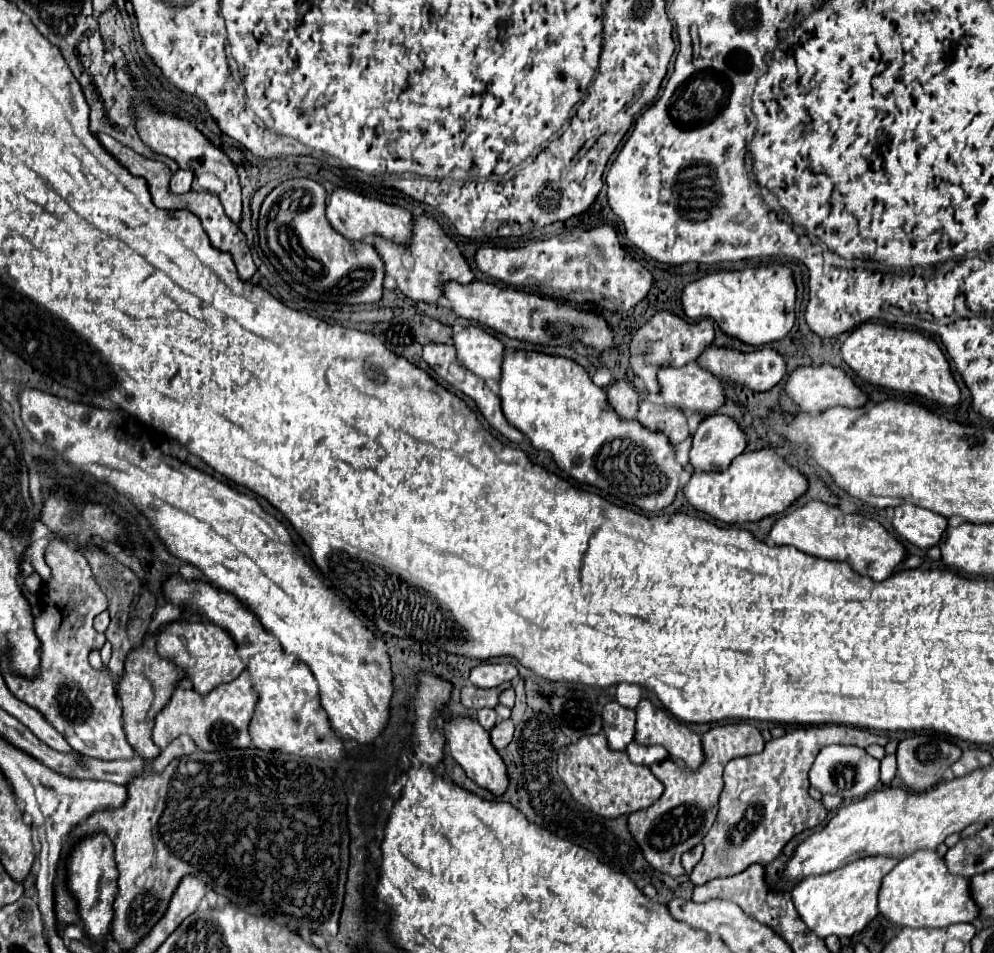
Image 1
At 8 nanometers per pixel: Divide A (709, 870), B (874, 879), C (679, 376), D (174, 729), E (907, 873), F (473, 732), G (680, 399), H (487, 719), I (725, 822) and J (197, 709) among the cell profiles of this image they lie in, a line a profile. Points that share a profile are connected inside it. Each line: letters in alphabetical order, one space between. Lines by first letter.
A I
B
C G
D J
E
F
H

